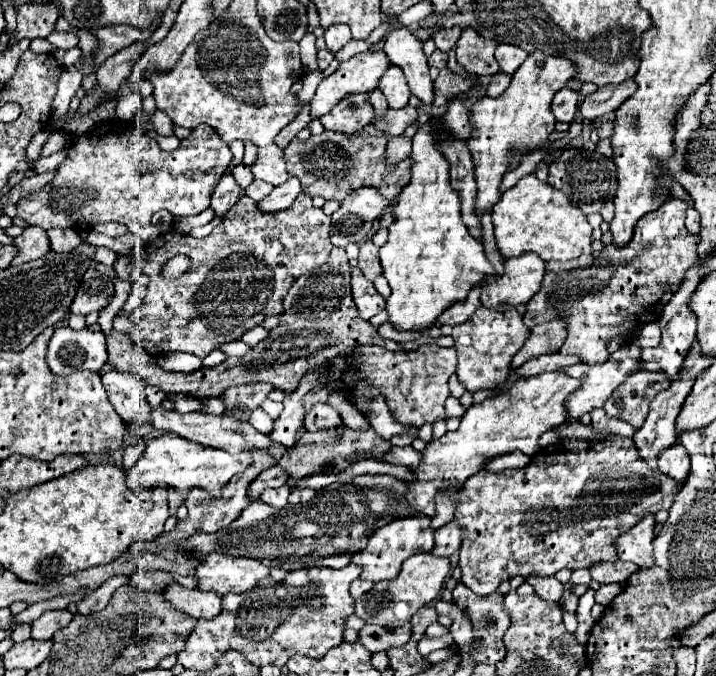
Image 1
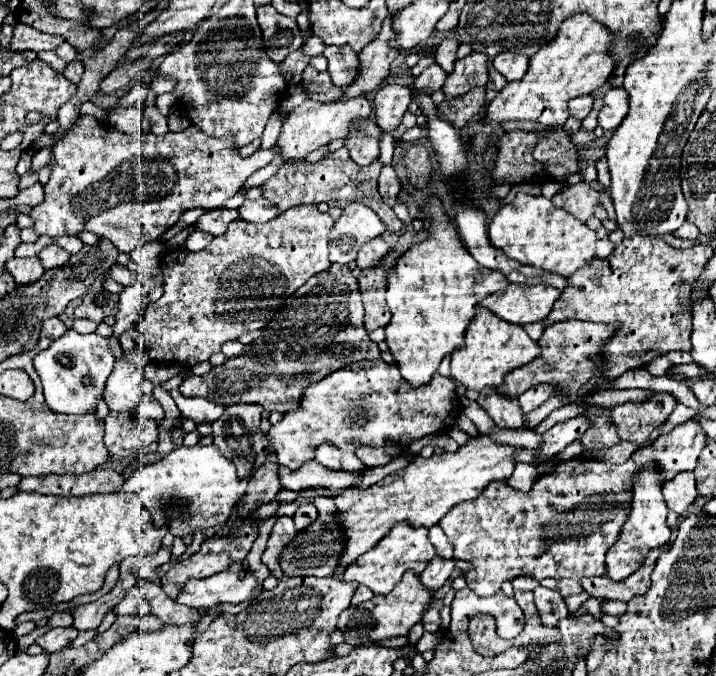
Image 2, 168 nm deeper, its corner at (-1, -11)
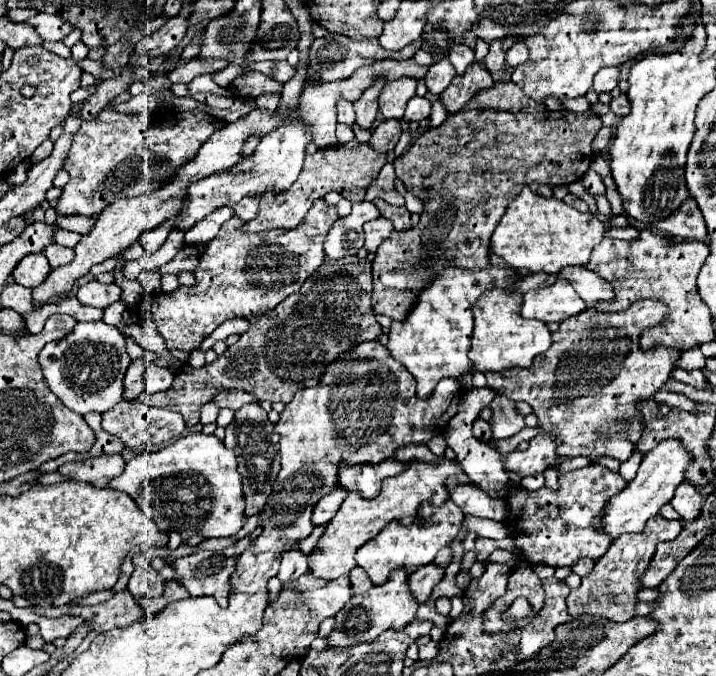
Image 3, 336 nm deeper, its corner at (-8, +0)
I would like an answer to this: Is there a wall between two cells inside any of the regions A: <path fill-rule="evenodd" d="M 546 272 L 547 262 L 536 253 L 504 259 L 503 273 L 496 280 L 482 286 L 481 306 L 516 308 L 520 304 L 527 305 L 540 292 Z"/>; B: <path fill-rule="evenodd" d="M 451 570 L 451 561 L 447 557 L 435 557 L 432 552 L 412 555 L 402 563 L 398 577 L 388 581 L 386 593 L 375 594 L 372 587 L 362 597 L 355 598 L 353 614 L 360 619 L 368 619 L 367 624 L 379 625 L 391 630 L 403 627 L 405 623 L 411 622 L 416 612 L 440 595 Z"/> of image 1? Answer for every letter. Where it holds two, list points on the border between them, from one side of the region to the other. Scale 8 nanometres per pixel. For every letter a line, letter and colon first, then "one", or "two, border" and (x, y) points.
A: one
B: one

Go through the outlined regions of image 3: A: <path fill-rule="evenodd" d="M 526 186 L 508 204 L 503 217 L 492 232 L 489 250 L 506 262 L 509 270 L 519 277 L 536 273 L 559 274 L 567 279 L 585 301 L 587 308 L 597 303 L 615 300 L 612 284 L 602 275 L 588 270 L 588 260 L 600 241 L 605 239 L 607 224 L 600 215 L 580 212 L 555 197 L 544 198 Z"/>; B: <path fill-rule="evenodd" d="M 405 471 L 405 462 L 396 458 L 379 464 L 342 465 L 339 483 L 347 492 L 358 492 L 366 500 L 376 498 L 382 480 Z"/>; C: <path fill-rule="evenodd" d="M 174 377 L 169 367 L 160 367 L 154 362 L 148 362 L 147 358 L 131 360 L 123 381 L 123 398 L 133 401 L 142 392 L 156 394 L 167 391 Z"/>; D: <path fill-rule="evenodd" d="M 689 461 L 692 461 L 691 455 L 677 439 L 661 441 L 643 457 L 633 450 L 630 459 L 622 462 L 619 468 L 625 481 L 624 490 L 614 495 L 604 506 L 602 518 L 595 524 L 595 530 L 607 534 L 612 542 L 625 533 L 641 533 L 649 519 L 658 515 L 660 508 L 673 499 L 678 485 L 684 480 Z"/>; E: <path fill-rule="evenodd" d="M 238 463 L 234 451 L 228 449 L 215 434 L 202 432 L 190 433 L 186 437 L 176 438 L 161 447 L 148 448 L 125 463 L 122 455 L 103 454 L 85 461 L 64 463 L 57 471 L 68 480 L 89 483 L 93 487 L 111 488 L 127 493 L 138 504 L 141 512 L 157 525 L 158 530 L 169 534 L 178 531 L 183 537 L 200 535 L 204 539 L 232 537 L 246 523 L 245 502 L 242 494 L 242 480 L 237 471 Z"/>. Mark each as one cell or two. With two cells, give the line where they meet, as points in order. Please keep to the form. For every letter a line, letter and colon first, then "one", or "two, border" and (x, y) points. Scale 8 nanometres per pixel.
A: two, border (586, 266), (570, 265), (558, 273)
B: one
C: two, border (149, 362), (144, 367), (142, 376), (145, 391)
D: two, border (642, 457), (635, 476), (630, 482), (625, 484)
E: two, border (126, 463), (123, 471), (108, 483), (109, 487)

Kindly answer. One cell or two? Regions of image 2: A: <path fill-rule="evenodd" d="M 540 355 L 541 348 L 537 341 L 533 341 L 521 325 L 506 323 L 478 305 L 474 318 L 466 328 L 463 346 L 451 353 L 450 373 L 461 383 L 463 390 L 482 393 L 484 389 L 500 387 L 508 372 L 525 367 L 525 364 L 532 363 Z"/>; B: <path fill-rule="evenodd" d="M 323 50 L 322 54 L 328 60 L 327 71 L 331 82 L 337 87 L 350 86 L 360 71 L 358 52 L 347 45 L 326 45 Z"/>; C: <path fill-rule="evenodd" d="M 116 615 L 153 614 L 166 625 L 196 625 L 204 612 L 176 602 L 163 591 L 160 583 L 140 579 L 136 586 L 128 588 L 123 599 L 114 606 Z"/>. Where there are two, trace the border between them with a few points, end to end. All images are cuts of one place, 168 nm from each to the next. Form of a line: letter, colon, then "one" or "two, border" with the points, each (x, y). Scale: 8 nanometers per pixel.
A: one
B: one
C: two, border (137, 584), (148, 601), (150, 612)

